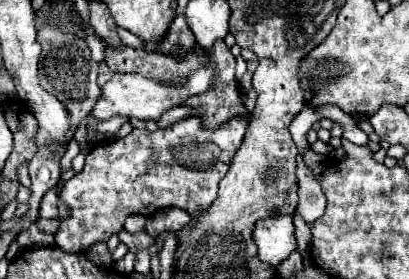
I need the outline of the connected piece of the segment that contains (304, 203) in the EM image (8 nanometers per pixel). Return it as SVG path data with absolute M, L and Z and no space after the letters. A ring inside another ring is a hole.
M298 158L298 212L300 216L310 224L312 220L320 218L326 206L326 198L320 190L320 184L316 182L312 170L304 164L302 158Z

